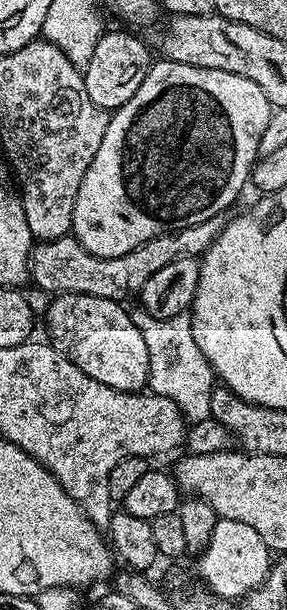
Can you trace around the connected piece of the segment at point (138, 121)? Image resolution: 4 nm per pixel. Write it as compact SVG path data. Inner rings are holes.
M168 60L154 61L147 76L143 76L143 84L139 84L139 92L135 92L127 104L112 111L107 132L103 132L103 144L99 144L99 152L95 152L75 196L72 237L77 238L87 252L100 258L114 258L139 248L139 244L147 244L147 240L155 240L155 236L170 234L172 230L182 230L191 224L203 224L203 220L211 220L211 216L216 214L224 215L225 209L240 196L241 189L250 181L251 167L259 157L259 140L263 136L263 128L267 128L270 113L271 107L267 96L263 96L263 88L247 80L247 76L235 76L235 72L219 72L215 68L195 68L191 64Z

